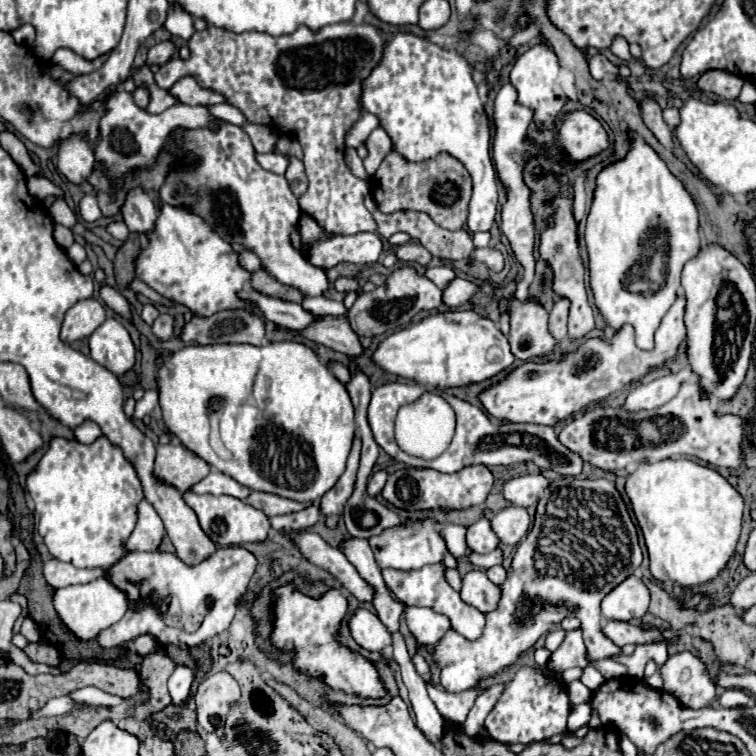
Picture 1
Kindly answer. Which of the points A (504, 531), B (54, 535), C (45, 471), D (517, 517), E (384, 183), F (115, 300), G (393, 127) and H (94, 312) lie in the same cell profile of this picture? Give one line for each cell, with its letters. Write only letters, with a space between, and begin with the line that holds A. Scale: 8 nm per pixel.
A D
B C
E
F
G
H

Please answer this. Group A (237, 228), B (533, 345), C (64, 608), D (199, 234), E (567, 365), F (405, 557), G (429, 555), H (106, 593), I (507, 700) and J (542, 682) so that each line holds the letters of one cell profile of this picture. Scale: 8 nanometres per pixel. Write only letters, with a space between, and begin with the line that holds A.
A
B
C H
D
E
F G
I J

